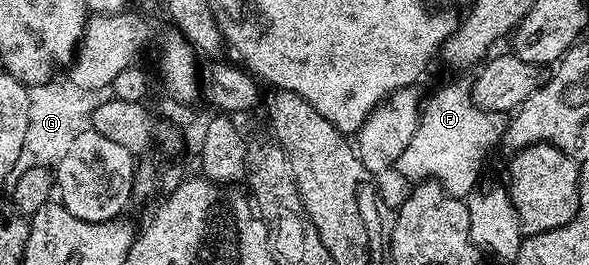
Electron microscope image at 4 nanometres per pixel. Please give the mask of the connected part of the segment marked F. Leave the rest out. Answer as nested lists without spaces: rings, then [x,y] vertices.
[[[445,86],[433,95],[428,95],[420,113],[417,131],[407,144],[406,150],[396,164],[396,169],[408,180],[432,180],[441,185],[446,194],[453,198],[468,199],[478,189],[477,177],[481,174],[481,161],[485,158],[485,150],[502,141],[505,122],[500,113],[485,111],[477,107],[470,98],[470,91],[464,86]]]

